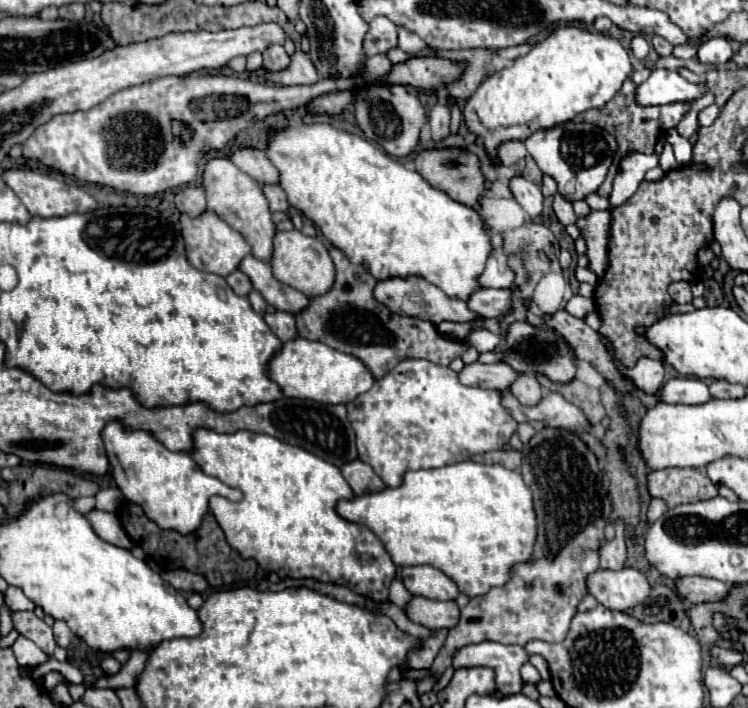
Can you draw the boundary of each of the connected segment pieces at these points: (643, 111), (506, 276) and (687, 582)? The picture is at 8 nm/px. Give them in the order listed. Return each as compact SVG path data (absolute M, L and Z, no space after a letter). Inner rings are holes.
M627 79L623 83L621 91L617 93L617 97L613 97L613 101L609 101L609 105L605 105L605 109L585 111L585 113L577 115L573 121L593 123L593 125L609 131L619 143L619 157L623 157L625 153L633 153L633 151L653 153L655 143L663 135L663 121L677 125L681 121L681 117L689 111L689 105L649 105L649 107L643 107L635 101L635 91L637 91L637 85Z
M495 257L487 261L485 273L481 275L481 285L495 287L495 289L507 289L513 285L513 281L515 281L515 273L511 271L511 267L505 267L505 271L499 271L499 267L495 265Z
M683 577L675 581L677 593L681 593L683 599L689 603L715 603L729 595L731 587L729 583L707 579L707 577Z

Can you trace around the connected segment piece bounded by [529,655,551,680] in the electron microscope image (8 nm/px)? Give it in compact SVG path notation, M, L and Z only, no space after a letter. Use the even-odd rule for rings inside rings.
M530 655L529 663L531 663L535 668L541 673L542 680L550 680L551 675L547 662L540 655Z

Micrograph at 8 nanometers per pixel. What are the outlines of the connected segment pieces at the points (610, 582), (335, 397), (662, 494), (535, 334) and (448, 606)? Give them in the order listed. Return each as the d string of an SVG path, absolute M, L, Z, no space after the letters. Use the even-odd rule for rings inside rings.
M631 567L621 571L603 571L589 575L587 581L589 593L607 609L629 611L645 603L651 595L651 585L647 577Z
M293 339L283 343L281 351L269 361L269 375L275 383L279 383L285 397L305 397L335 405L353 401L357 395L369 391L375 381L361 359L309 339Z
M661 469L649 473L649 493L651 497L663 499L669 507L677 507L681 503L689 503L689 495L691 495L691 503L717 497L717 485L713 485L709 477L699 469Z
M513 323L509 327L505 343L507 345L499 347L497 351L505 355L503 361L513 365L513 369L521 369L523 373L545 373L555 383L567 383L575 377L573 353L559 333L537 329L531 323Z
M413 597L413 601L405 607L405 613L411 621L433 631L453 629L461 617L459 605L455 601L433 601L425 597Z

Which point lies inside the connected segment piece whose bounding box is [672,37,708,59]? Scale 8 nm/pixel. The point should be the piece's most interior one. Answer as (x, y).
(681, 51)

